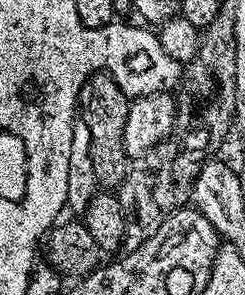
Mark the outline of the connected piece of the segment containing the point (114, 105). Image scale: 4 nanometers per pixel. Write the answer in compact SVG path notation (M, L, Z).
M97 71L85 84L85 95L88 95L87 108L82 108L81 121L89 125L91 134L91 152L93 153L93 173L97 173L100 188L118 189L128 178L125 137L126 118L129 117L132 100L121 91L113 76L105 71Z

